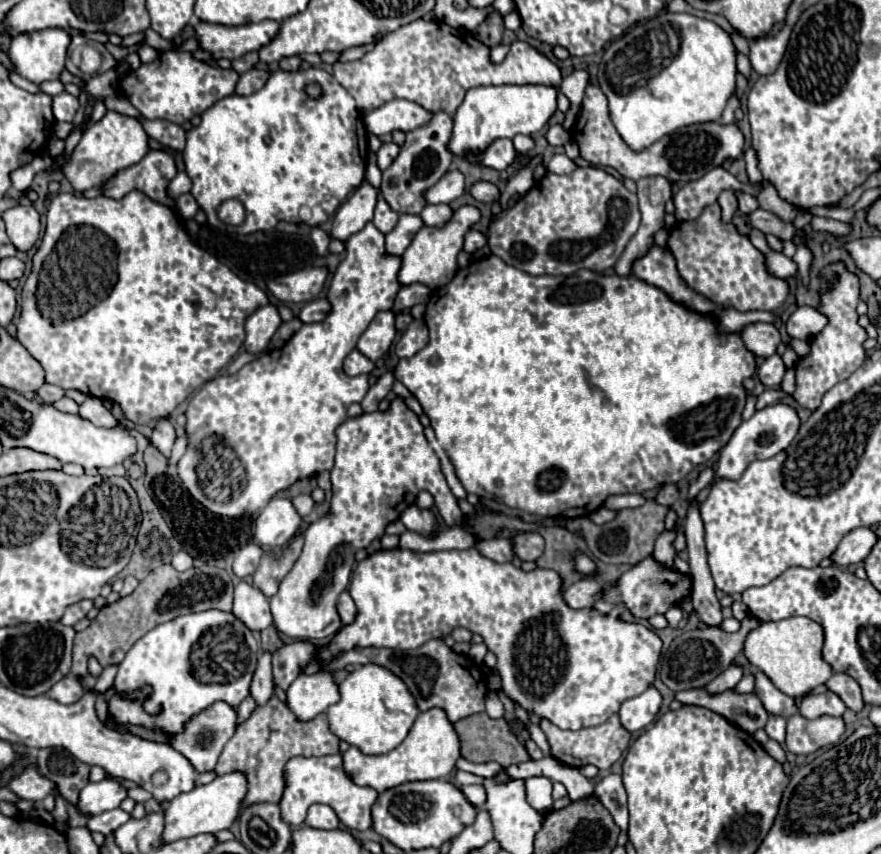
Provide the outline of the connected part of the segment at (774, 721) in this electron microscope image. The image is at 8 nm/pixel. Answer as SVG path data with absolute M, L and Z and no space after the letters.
M771 715L769 721L767 721L767 725L765 725L765 733L771 739L775 739L779 745L785 745L785 719Z

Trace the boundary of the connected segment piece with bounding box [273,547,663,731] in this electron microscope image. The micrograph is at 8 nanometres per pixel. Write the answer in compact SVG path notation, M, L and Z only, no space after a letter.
M399 547L397 549L381 549L381 551L373 553L373 555L367 555L367 559L363 559L361 563L357 563L357 569L353 571L349 593L351 593L351 597L353 597L353 601L357 605L357 617L355 617L355 621L349 623L349 625L345 625L345 627L341 627L333 635L331 643L327 643L327 645L315 645L311 641L293 641L293 643L287 643L287 645L279 647L273 653L273 683L285 691L301 675L301 665L305 665L305 661L309 661L309 657L313 657L313 653L321 653L321 657L325 657L325 661L329 661L329 657L337 657L337 653L349 651L353 647L389 647L389 649L407 649L409 651L409 649L421 647L429 639L443 639L443 637L447 637L453 627L465 627L471 633L481 635L483 641L485 641L485 645L487 645L487 649L497 655L497 667L495 669L501 675L503 693L513 703L519 703L527 713L535 713L539 719L547 719L547 721L551 721L553 725L557 725L561 729L577 731L577 729L597 727L597 725L605 723L613 713L617 713L619 705L625 699L635 697L635 695L643 693L645 689L653 687L663 641L655 635L655 631L647 629L641 623L629 623L629 621L623 621L619 617L603 615L597 609L569 609L569 605L565 605L565 597L561 597L561 589L563 589L563 579L553 569L541 569L541 567L537 567L533 571L523 571L523 569L511 565L511 563L503 563L501 565L501 563L495 563L491 559L481 557L475 547L465 549L465 551L433 551L433 553L417 553L417 551L399 549Z

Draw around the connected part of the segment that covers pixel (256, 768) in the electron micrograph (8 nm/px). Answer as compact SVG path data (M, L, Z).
M271 697L265 705L257 705L249 719L245 719L235 735L225 745L215 773L223 775L229 771L243 771L249 781L249 791L243 807L251 803L271 801L279 803L285 789L285 765L293 757L323 757L339 753L339 739L329 731L327 713L319 713L313 721L297 721L297 717L277 699Z

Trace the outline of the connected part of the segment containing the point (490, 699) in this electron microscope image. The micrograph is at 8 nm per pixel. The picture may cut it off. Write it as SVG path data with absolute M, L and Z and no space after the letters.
M491 691L491 693L487 695L487 699L485 699L485 711L487 711L487 715L493 717L493 719L503 717L503 703L499 701L499 697L497 697L495 691Z

